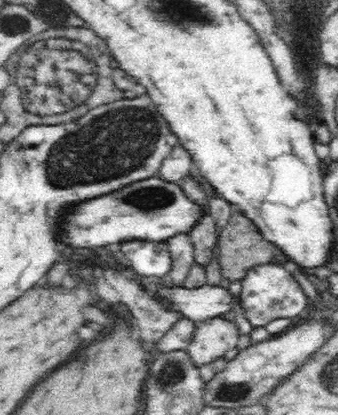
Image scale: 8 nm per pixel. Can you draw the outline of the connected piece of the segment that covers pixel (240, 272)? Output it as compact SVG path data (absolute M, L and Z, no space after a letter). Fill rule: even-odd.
M232 216L219 234L217 260L221 276L230 283L242 281L253 266L274 262L274 252L276 247L268 244L249 218Z

